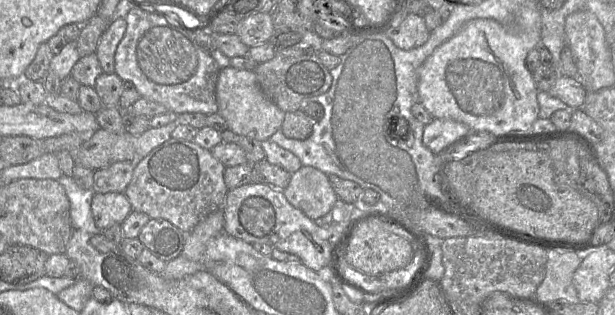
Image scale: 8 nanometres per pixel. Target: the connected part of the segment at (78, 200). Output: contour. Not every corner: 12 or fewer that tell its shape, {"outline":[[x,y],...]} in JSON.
{"outline":[[62,175],[73,229],[102,233],[91,210],[93,189]]}

